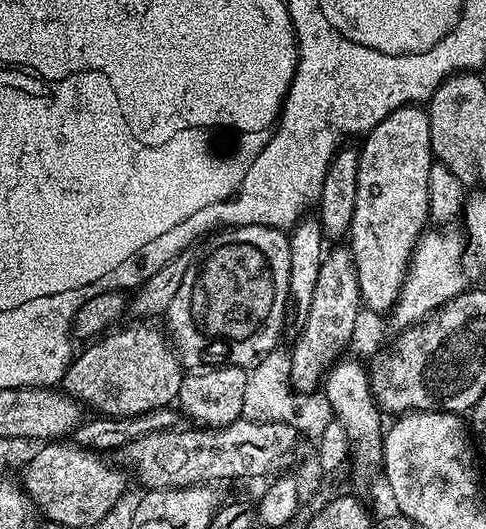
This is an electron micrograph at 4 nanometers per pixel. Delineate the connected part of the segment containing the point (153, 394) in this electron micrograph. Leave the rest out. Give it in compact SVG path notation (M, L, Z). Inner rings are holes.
M132 322L129 328L117 327L107 334L91 341L84 353L69 363L62 381L63 391L80 402L92 407L100 416L141 416L159 408L169 407L179 397L185 369L172 347L169 337L163 331L151 328L148 322Z

